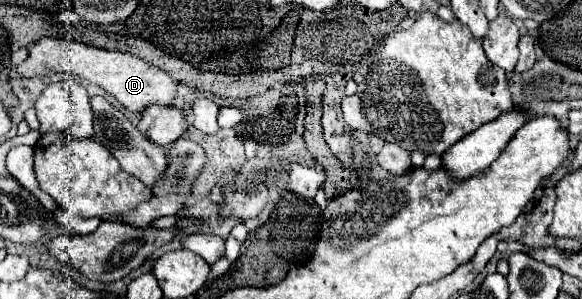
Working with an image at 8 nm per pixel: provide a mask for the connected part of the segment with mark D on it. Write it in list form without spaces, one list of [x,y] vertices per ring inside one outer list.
[[[40,39],[36,45],[28,49],[28,53],[30,53],[28,59],[16,67],[20,77],[36,77],[36,75],[48,75],[48,73],[78,75],[106,89],[132,113],[142,113],[150,105],[174,105],[176,89],[180,85],[166,71],[140,59],[134,53],[108,51],[108,49],[100,49],[100,47],[92,47],[76,41],[64,41],[64,39]]]

